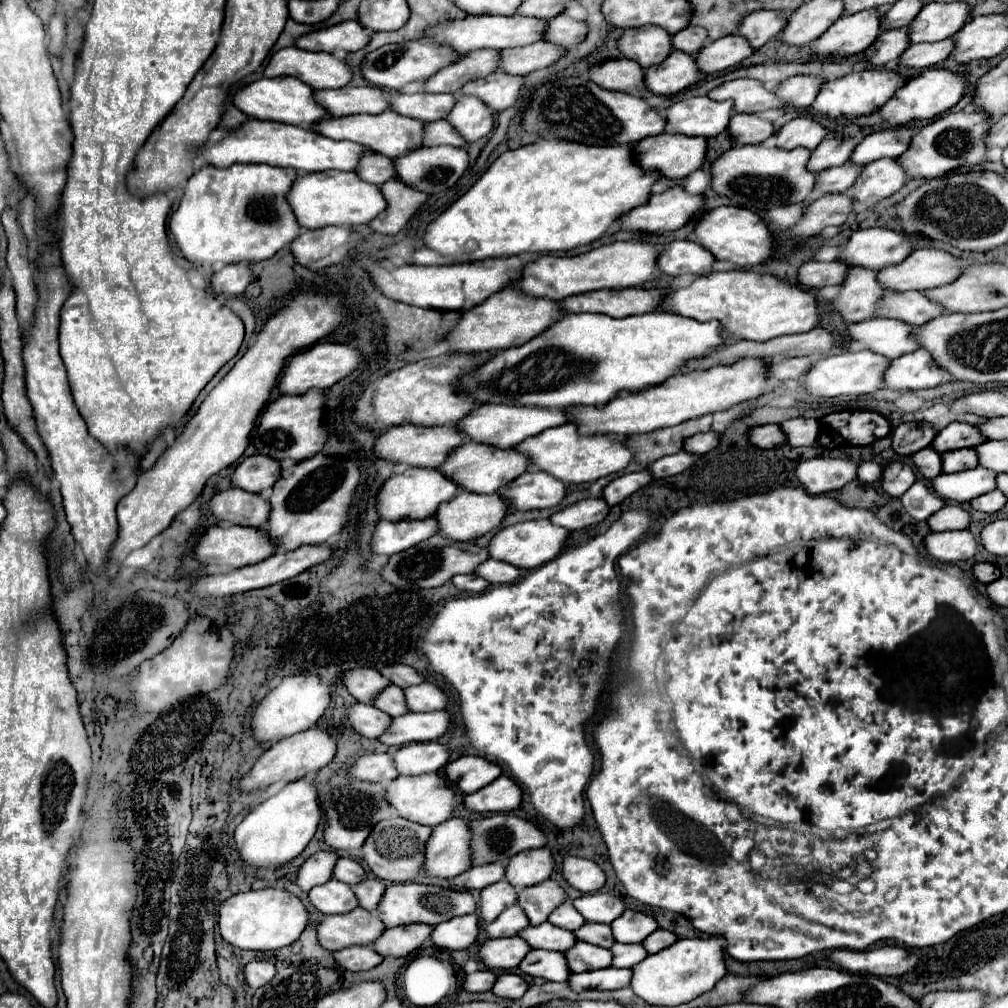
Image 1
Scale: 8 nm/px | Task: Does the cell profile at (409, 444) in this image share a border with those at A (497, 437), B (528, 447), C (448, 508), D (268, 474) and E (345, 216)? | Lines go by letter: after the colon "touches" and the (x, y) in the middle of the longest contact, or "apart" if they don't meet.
A: touches (460, 432)
B: apart
C: apart
D: apart
E: apart

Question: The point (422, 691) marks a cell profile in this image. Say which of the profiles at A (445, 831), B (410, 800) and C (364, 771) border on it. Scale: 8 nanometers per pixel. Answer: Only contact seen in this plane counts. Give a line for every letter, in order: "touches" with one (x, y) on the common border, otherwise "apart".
A: apart
B: apart
C: apart

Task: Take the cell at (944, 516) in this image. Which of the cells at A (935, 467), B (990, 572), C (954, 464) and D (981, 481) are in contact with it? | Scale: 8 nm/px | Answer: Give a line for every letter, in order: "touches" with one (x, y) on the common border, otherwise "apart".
A: apart
B: apart
C: apart
D: touches (955, 502)

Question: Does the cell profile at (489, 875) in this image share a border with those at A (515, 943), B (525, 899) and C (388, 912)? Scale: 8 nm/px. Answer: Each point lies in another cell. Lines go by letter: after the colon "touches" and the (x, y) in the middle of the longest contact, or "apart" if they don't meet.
A: apart
B: apart
C: touches (462, 890)

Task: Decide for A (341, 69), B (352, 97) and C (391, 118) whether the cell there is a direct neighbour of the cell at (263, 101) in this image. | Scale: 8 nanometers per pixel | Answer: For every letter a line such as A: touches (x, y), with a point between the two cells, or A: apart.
A: touches (293, 77)
B: touches (319, 104)
C: touches (319, 121)

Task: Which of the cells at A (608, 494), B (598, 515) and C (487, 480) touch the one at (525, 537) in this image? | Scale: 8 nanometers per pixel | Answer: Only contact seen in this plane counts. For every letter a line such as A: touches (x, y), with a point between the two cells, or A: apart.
A: apart
B: touches (559, 525)
C: apart

